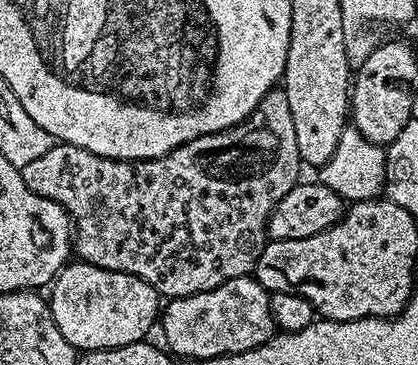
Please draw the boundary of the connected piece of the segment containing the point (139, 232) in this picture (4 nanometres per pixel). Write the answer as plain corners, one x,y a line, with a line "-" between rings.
274,90
268,92
261,99
257,109
242,124
234,124
233,127
225,128
221,132
195,138
191,142
171,150
166,156
132,164
127,160
103,158
99,154
91,154
91,150
83,150
79,146
57,142
54,143
51,150
47,150
47,154
43,154
43,158
35,158
35,162
22,168
21,177
27,190
31,190
51,202
61,204
65,208
73,226
72,251
78,261
138,276
147,281
162,297
176,298
215,290
215,286
223,286
223,282
227,282
231,278
250,275
256,269
259,254
267,243
266,232
269,216
275,210
279,200
302,179
301,168
303,169
303,161
299,158
299,146
295,146
295,122
291,118
291,106
287,102
287,94
283,90

